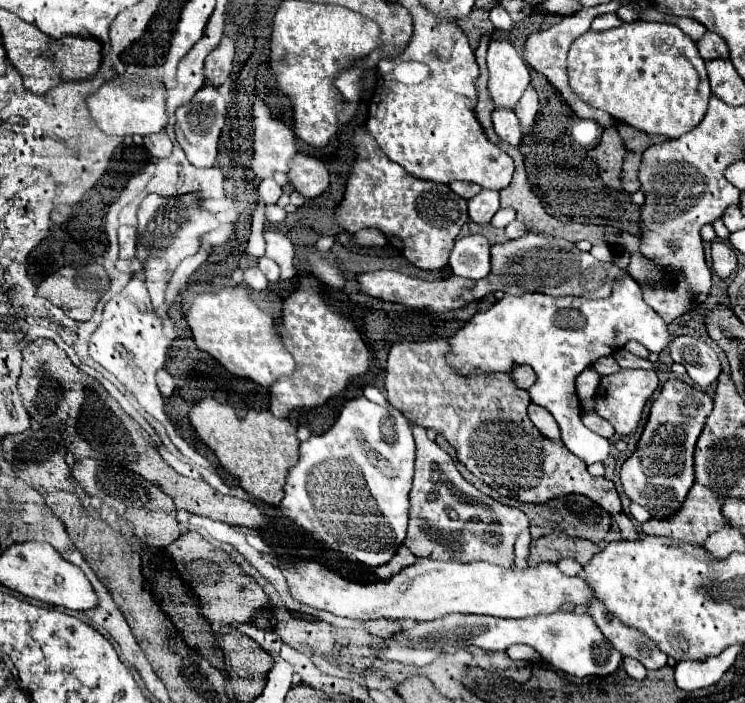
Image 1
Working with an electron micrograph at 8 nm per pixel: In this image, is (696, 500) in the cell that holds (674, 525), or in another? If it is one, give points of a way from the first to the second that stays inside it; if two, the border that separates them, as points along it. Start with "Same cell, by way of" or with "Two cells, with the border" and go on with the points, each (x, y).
Same cell, by way of (685, 512)

